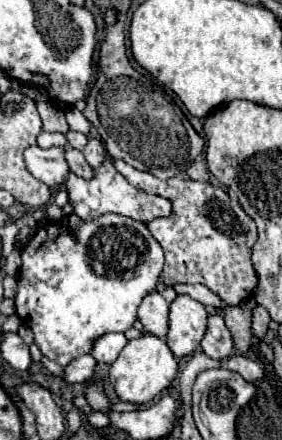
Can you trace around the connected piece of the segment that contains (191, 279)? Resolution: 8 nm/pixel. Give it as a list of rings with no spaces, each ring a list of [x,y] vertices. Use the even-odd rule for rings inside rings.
[[[115,161],[115,169],[137,189],[145,193],[157,193],[173,203],[169,217],[153,219],[147,223],[149,231],[159,239],[165,251],[165,269],[161,283],[167,287],[177,283],[201,283],[215,291],[227,305],[239,305],[243,299],[251,297],[259,279],[251,263],[251,251],[257,243],[257,225],[243,211],[237,199],[229,197],[225,189],[213,183],[185,181],[173,177],[161,181],[151,173],[135,171],[123,161]]]

